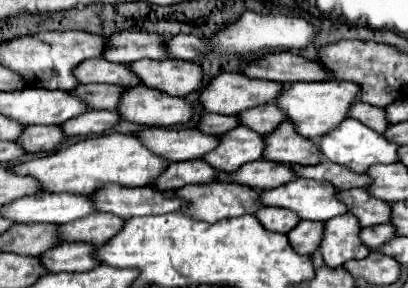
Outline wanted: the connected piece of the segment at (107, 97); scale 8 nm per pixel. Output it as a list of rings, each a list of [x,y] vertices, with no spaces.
[[[78,85],[72,93],[82,97],[90,109],[116,109],[126,87],[120,85]]]

